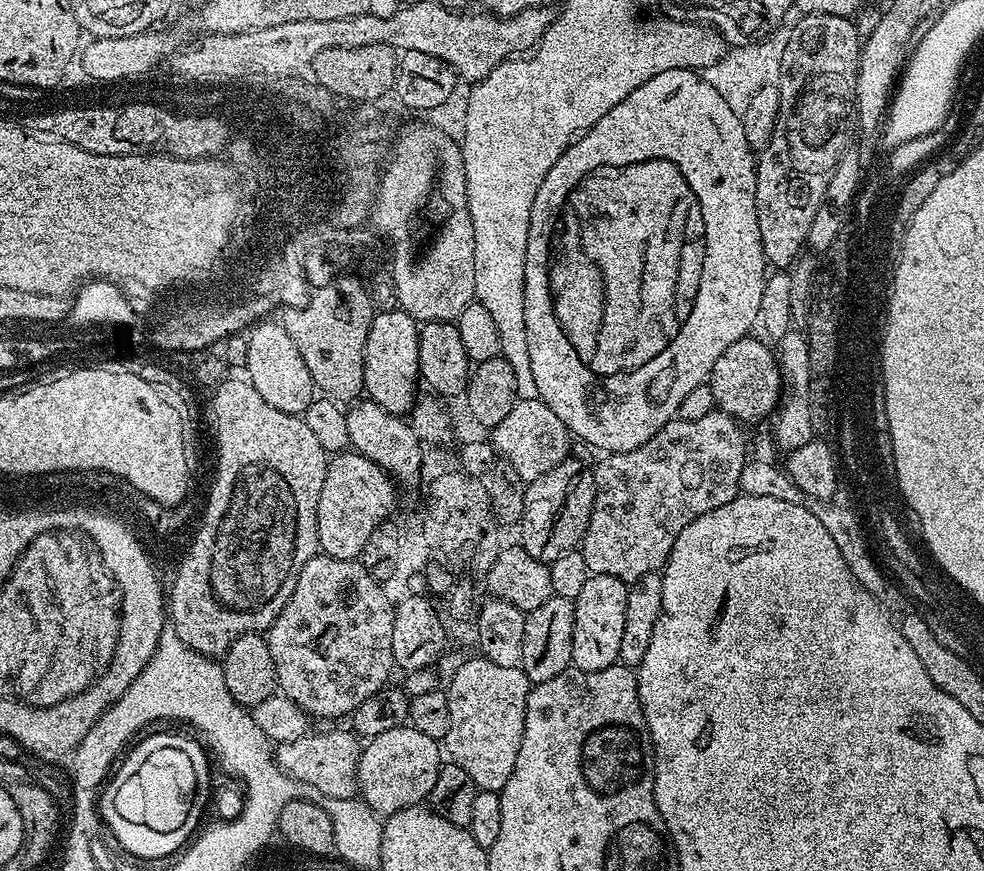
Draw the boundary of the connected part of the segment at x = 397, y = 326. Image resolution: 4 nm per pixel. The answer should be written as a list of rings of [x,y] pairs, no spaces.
[[[393,310],[391,312],[377,311],[372,317],[372,329],[370,334],[366,338],[366,346],[364,347],[364,392],[367,399],[372,400],[375,404],[380,406],[382,410],[386,412],[392,412],[393,415],[403,417],[405,414],[411,413],[413,404],[418,399],[418,393],[416,393],[416,384],[418,388],[418,381],[420,380],[420,367],[418,366],[418,338],[420,337],[420,330],[418,322],[410,314],[399,310]]]

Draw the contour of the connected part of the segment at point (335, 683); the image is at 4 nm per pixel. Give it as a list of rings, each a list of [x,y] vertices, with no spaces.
[[[317,554],[310,558],[310,562],[306,562],[306,566],[302,566],[302,570],[298,574],[298,582],[294,586],[294,594],[290,594],[286,606],[278,614],[278,618],[272,623],[271,628],[268,629],[266,639],[270,646],[270,658],[274,658],[276,667],[277,689],[290,702],[297,704],[301,711],[308,713],[309,717],[321,716],[324,720],[336,720],[339,716],[351,717],[352,711],[358,706],[362,706],[362,702],[366,702],[366,698],[370,698],[370,694],[382,690],[389,683],[388,675],[394,672],[392,662],[392,614],[394,608],[391,603],[388,605],[388,600],[380,588],[383,587],[363,568],[359,559],[342,560],[334,559],[333,556]]]

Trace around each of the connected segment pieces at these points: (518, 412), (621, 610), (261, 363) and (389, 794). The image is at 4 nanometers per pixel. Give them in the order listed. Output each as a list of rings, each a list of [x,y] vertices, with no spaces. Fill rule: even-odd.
[[[539,398],[520,400],[514,410],[510,410],[510,414],[506,414],[506,418],[502,418],[502,422],[498,422],[498,426],[490,432],[490,443],[497,457],[510,462],[525,482],[537,480],[542,474],[554,470],[554,466],[569,459],[568,440],[568,427]]]
[[[606,574],[589,575],[574,601],[574,638],[572,639],[572,664],[583,672],[601,672],[617,663],[620,658],[622,625],[626,622],[628,585]]]
[[[260,322],[247,333],[248,353],[246,354],[246,379],[258,390],[258,394],[274,410],[285,412],[287,416],[300,416],[314,399],[314,385],[298,346],[286,334],[284,325],[279,322]]]
[[[410,726],[386,730],[386,734],[371,737],[361,747],[356,767],[359,799],[380,818],[390,817],[403,808],[423,805],[430,790],[434,790],[434,782],[438,782],[441,763],[441,745],[434,738],[426,738],[422,730]]]

